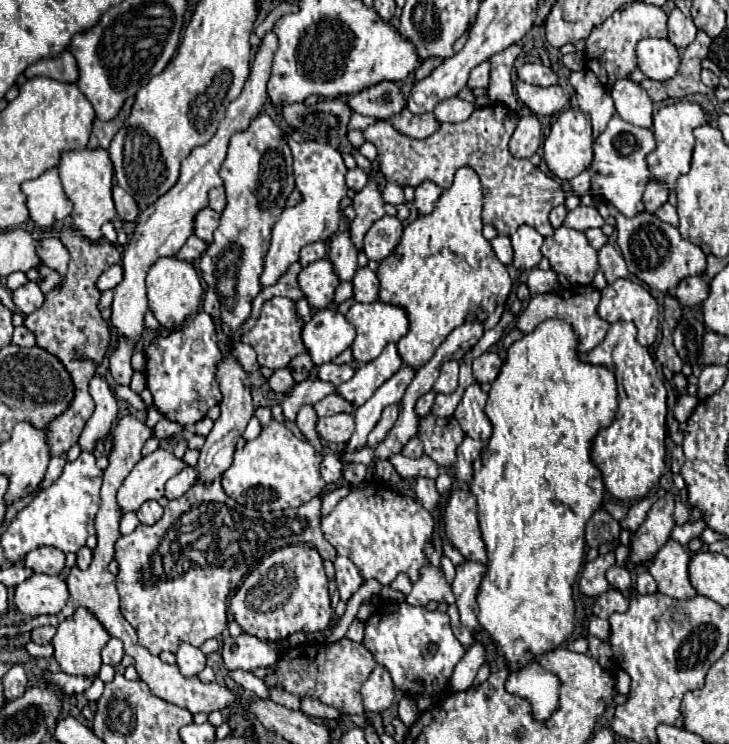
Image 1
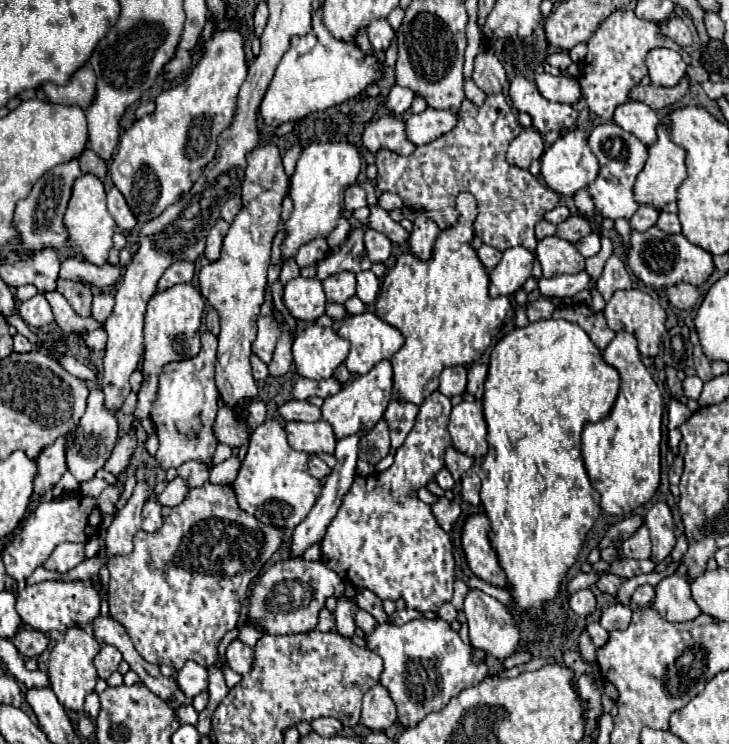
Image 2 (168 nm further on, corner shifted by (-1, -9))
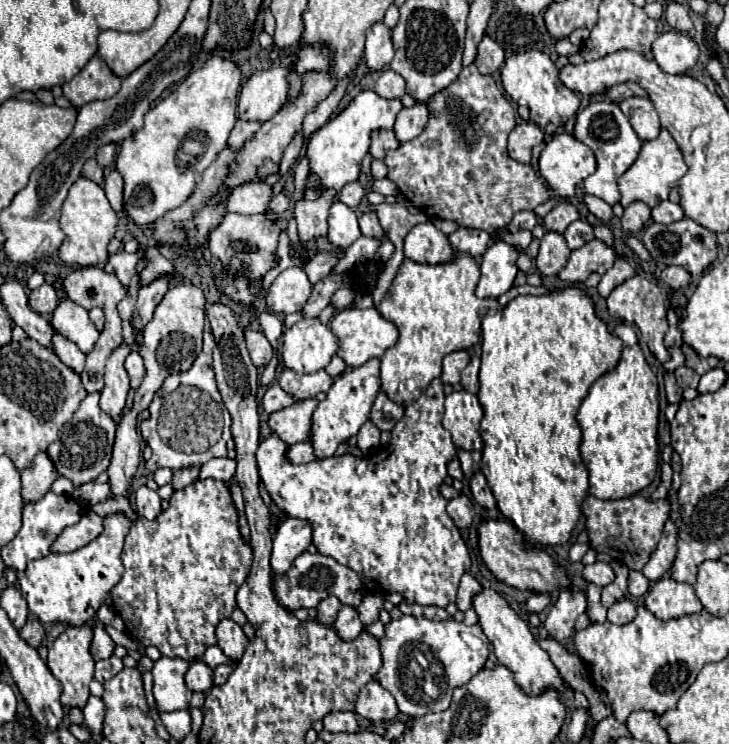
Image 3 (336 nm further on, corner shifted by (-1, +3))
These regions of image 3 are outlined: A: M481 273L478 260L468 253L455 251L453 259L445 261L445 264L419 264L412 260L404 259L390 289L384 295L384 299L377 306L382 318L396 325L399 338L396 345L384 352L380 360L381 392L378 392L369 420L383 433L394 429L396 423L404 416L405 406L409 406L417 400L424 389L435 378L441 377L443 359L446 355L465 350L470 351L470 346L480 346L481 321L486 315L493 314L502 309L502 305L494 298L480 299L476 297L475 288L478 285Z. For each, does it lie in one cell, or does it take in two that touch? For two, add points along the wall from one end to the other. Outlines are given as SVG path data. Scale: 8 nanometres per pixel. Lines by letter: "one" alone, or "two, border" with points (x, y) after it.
A: two, border (381, 391), (393, 401), (404, 407)

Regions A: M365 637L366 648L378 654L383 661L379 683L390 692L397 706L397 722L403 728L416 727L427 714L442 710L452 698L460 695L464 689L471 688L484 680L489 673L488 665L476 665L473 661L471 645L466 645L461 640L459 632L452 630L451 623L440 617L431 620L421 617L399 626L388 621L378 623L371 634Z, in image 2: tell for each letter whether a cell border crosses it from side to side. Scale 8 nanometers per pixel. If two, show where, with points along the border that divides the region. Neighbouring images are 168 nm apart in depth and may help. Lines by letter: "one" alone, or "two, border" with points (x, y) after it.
A: one

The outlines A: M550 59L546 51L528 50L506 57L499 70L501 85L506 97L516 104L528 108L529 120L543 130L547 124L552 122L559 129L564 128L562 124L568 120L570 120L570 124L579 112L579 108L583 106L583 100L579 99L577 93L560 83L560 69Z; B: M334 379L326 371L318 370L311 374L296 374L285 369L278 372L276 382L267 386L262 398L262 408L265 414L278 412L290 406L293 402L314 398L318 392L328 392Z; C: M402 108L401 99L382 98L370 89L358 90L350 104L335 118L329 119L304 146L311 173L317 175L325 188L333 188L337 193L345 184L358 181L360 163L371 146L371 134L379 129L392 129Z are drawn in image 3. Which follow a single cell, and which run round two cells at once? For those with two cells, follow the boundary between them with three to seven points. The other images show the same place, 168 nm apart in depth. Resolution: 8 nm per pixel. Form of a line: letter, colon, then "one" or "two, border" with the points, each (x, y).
A: one
B: two, border (275, 382), (286, 392), (296, 400)
C: one

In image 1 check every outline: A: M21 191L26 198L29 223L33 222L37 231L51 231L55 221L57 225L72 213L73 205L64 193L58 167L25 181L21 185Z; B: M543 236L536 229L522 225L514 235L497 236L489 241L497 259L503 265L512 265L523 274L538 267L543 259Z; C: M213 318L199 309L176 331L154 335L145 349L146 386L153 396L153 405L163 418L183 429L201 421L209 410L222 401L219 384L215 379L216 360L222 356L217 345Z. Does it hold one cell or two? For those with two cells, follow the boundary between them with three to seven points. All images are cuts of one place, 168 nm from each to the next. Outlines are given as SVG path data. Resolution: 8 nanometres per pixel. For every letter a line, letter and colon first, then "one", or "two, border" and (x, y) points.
A: one
B: two, border (510, 236), (512, 250), (510, 264)
C: one

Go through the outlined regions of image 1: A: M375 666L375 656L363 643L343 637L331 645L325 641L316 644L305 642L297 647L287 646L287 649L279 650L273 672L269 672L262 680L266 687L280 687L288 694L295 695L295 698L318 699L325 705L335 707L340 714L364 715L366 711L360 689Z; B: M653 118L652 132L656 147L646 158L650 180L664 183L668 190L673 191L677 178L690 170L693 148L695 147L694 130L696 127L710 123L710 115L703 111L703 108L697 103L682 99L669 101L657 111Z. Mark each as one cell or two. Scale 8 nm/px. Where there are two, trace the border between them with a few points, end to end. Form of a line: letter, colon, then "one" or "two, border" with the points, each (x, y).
A: one
B: one

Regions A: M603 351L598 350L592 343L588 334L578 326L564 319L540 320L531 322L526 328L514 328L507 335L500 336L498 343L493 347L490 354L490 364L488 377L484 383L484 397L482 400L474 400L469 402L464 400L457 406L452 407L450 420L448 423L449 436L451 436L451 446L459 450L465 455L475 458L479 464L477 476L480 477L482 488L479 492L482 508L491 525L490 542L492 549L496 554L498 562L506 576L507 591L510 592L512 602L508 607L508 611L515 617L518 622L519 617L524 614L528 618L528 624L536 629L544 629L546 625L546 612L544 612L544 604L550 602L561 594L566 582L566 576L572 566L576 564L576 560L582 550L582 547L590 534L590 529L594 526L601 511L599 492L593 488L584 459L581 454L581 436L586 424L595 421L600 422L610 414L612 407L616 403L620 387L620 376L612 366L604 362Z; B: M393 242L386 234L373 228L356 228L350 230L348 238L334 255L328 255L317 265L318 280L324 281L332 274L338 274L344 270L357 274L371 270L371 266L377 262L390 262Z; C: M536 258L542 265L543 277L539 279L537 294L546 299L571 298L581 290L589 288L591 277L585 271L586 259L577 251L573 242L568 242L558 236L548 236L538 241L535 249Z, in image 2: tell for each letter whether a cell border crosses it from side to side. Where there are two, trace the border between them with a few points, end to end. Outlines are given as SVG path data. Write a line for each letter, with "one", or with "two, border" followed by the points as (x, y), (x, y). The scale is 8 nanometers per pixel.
A: two, border (481, 400), (483, 418), (487, 427), (487, 434), (485, 436), (487, 451), (478, 463)
B: two, border (366, 229), (363, 235), (363, 246), (367, 257), (373, 263)
C: two, border (584, 271), (563, 273), (542, 277)

